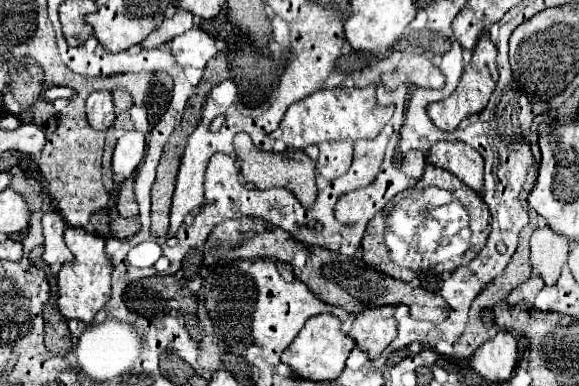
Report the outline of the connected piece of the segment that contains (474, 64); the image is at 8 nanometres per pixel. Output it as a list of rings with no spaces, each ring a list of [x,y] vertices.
[[[489,33],[481,35],[481,39],[477,41],[477,47],[473,49],[473,57],[471,57],[469,65],[463,69],[459,87],[453,91],[451,97],[447,97],[447,99],[443,99],[443,101],[437,101],[437,103],[431,103],[431,105],[427,107],[429,117],[433,119],[433,123],[435,123],[439,129],[443,129],[443,131],[453,131],[467,115],[473,115],[473,113],[483,111],[483,107],[485,107],[487,101],[489,101],[491,91],[495,89],[497,77],[499,77],[497,65],[495,65],[495,57],[497,57],[497,47],[495,47],[495,43],[489,39]]]

